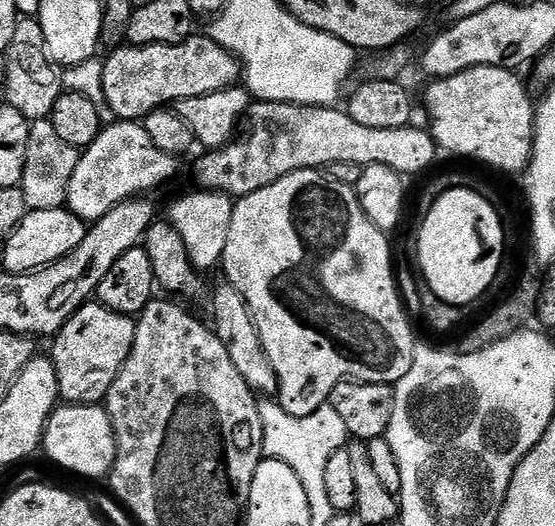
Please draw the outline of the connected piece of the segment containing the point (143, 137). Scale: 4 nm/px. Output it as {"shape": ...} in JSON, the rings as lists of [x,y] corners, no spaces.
{"shape":[[[115,121],[104,126],[97,141],[89,145],[79,156],[79,164],[69,181],[67,190],[68,211],[84,221],[105,217],[114,207],[127,199],[146,196],[147,191],[167,183],[175,175],[176,156],[161,153],[149,141],[142,122]]]}

